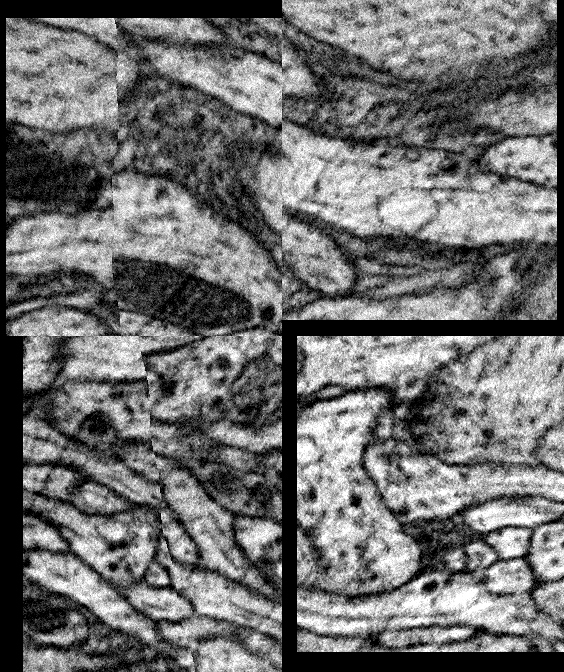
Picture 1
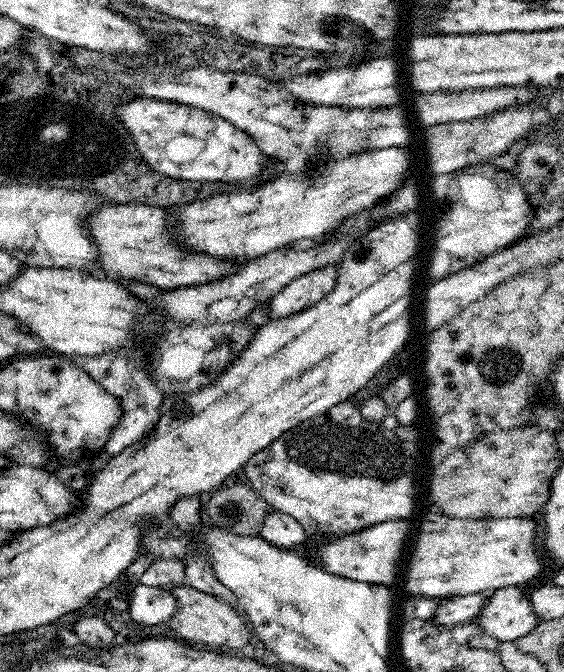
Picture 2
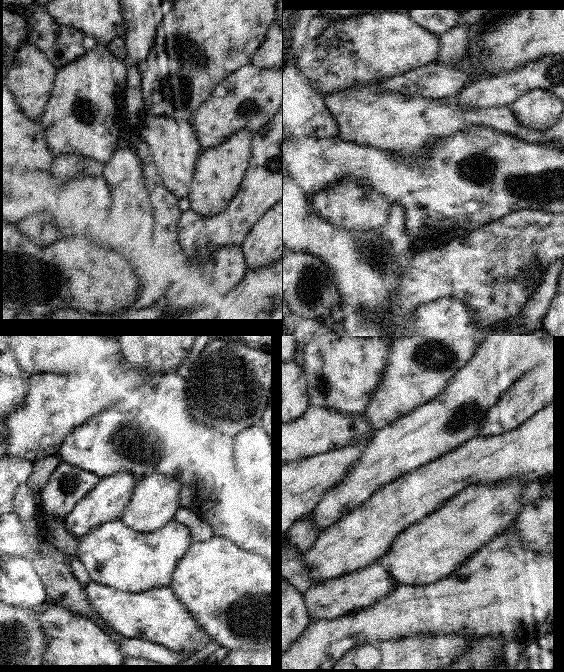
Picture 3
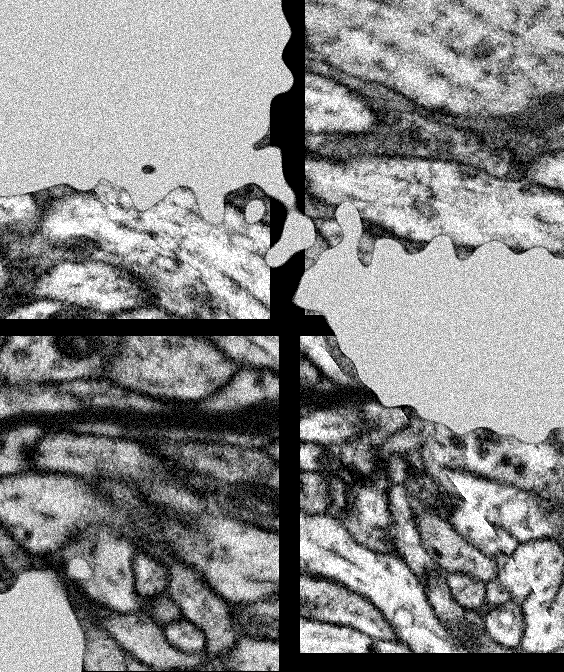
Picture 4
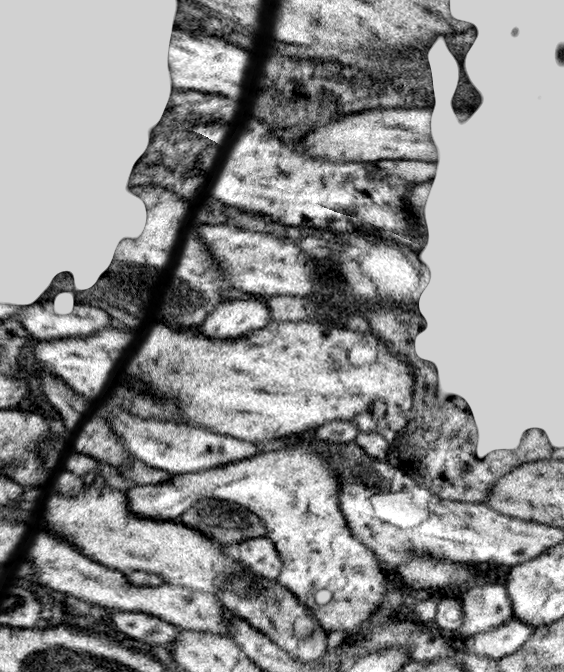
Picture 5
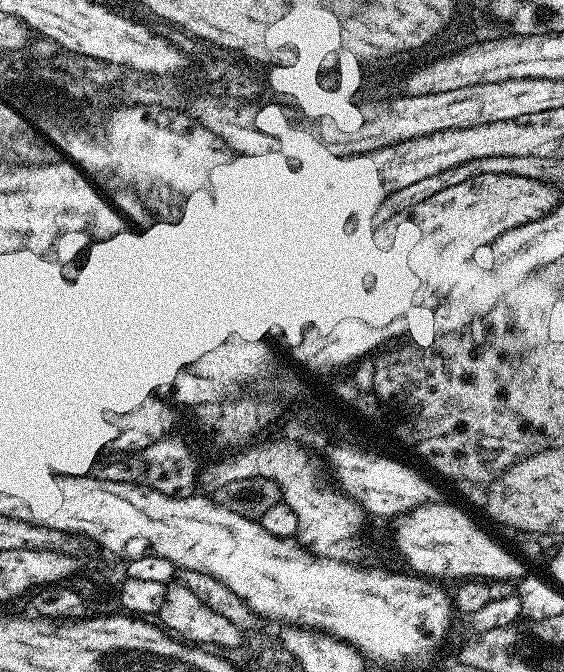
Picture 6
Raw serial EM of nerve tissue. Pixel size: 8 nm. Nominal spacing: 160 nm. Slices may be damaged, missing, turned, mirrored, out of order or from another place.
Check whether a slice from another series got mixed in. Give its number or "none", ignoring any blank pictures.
3

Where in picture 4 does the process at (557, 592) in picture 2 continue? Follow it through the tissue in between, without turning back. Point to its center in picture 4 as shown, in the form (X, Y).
(504, 626)

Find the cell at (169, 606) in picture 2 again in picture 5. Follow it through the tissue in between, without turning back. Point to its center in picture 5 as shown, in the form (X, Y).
(142, 628)

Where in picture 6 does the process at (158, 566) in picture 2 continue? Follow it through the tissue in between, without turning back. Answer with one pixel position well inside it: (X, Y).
(150, 569)

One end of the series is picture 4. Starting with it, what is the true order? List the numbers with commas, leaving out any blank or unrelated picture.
4, 1, 5, 6, 2

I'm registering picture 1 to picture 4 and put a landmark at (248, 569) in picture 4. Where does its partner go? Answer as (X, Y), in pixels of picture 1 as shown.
(240, 550)

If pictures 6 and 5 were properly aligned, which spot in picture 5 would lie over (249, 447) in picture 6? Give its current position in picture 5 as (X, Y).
(208, 465)

